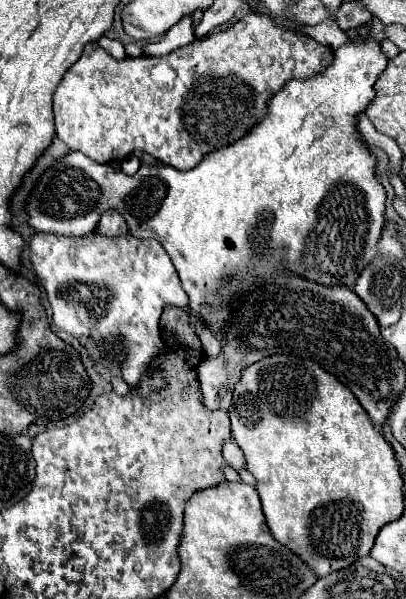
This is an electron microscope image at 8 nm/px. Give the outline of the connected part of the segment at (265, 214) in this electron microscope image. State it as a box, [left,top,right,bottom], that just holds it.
[25,37,387,339]

